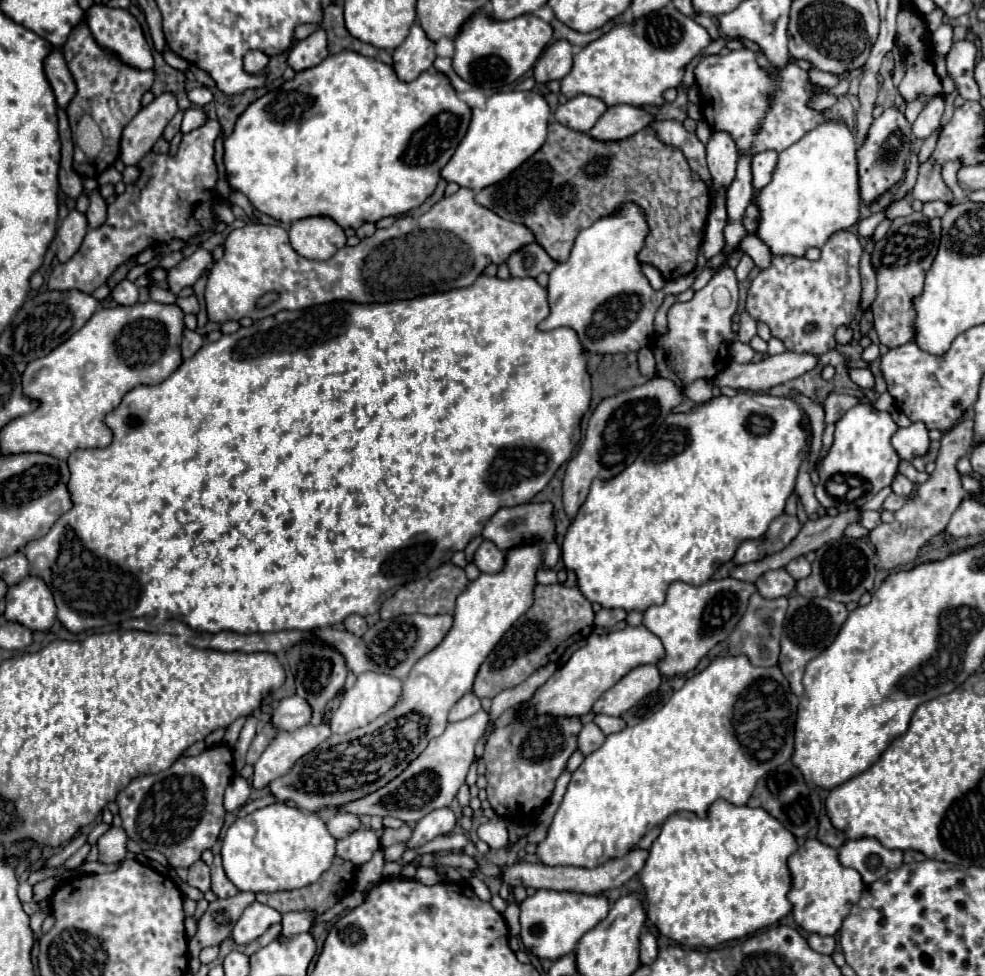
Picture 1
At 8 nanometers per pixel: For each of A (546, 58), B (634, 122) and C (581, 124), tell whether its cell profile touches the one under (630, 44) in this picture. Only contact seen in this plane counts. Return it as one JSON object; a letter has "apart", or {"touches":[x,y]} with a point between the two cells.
{"A":{"touches":[571,67]},"B":{"touches":[631,105]},"C":{"touches":[590,95]}}

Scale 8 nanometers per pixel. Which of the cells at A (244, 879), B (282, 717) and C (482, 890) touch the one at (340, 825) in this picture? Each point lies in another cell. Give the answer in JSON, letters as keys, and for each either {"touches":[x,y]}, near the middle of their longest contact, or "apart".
{"A":{"touches":[328,829]},"B":"apart","C":"apart"}

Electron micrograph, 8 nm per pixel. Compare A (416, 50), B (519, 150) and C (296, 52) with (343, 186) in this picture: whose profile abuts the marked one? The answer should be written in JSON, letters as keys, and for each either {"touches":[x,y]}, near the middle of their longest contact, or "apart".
{"A":{"touches":[411,79]},"B":{"touches":[458,144]},"C":{"touches":[313,65]}}

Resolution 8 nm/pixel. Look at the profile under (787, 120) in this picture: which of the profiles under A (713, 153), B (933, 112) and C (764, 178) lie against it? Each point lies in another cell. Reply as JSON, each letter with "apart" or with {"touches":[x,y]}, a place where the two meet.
{"A":{"touches":[731,136]},"B":"apart","C":{"touches":[767,150]}}

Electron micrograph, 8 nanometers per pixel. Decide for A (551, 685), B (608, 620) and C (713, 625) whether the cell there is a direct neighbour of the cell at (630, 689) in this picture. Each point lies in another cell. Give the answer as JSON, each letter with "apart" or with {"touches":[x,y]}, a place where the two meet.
{"A":{"touches":[620,679]},"B":"apart","C":{"touches":[660,671]}}

